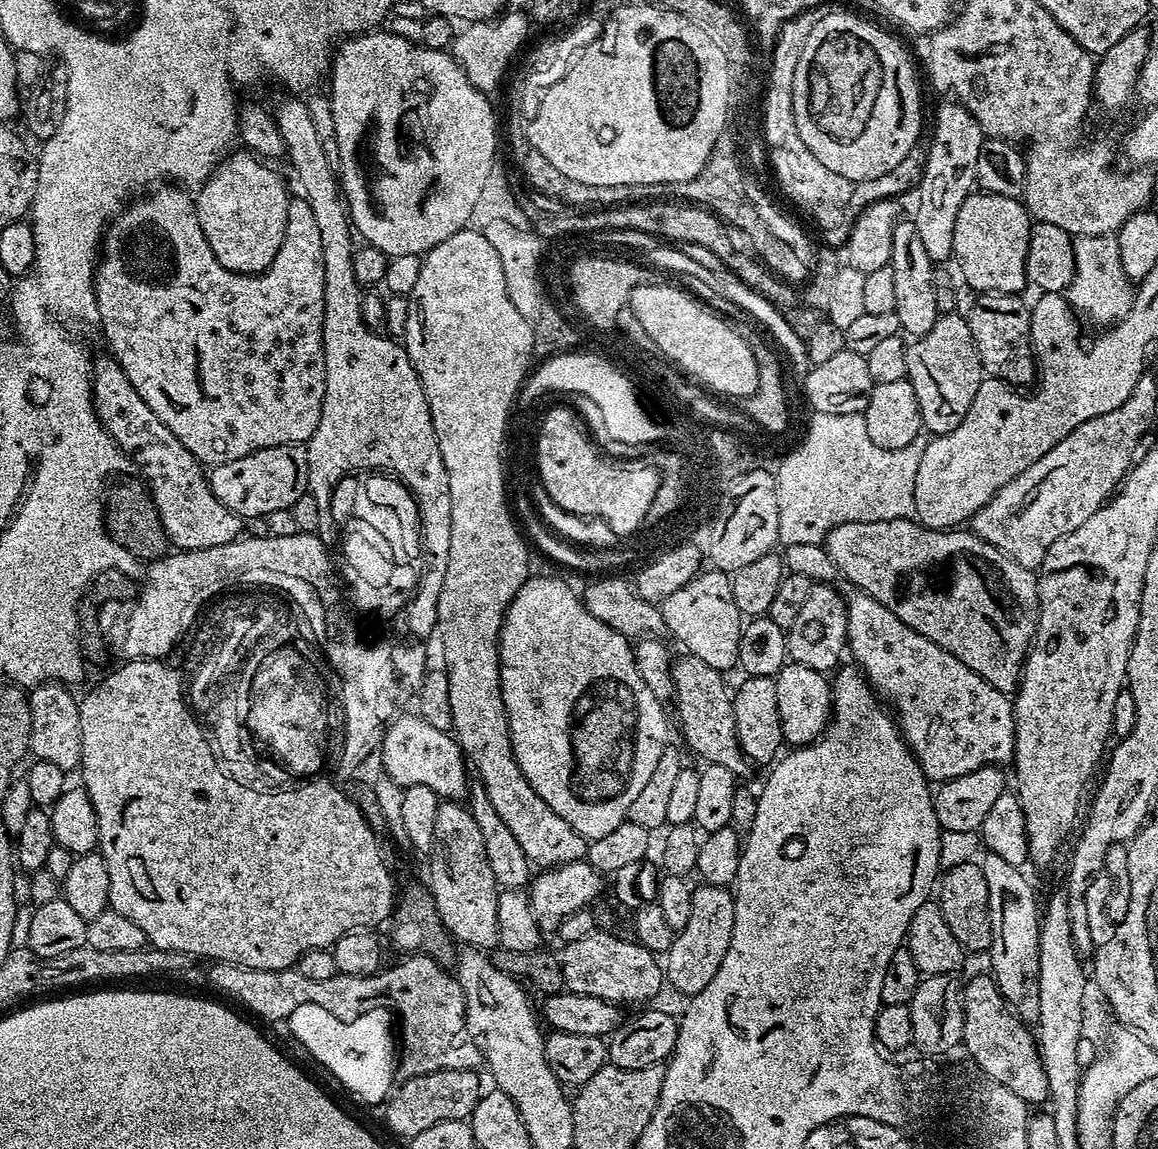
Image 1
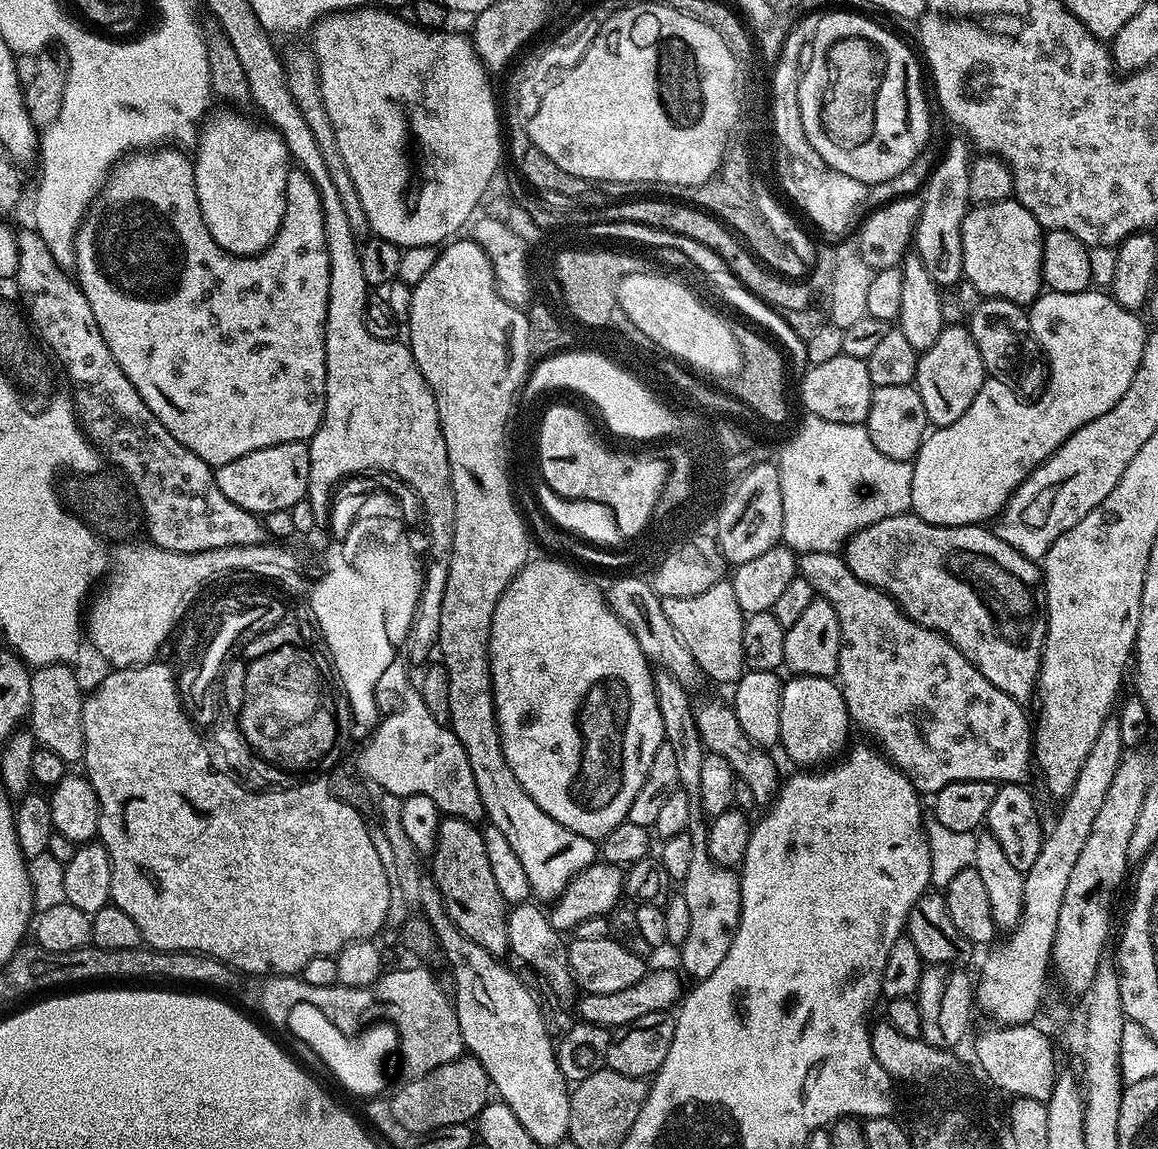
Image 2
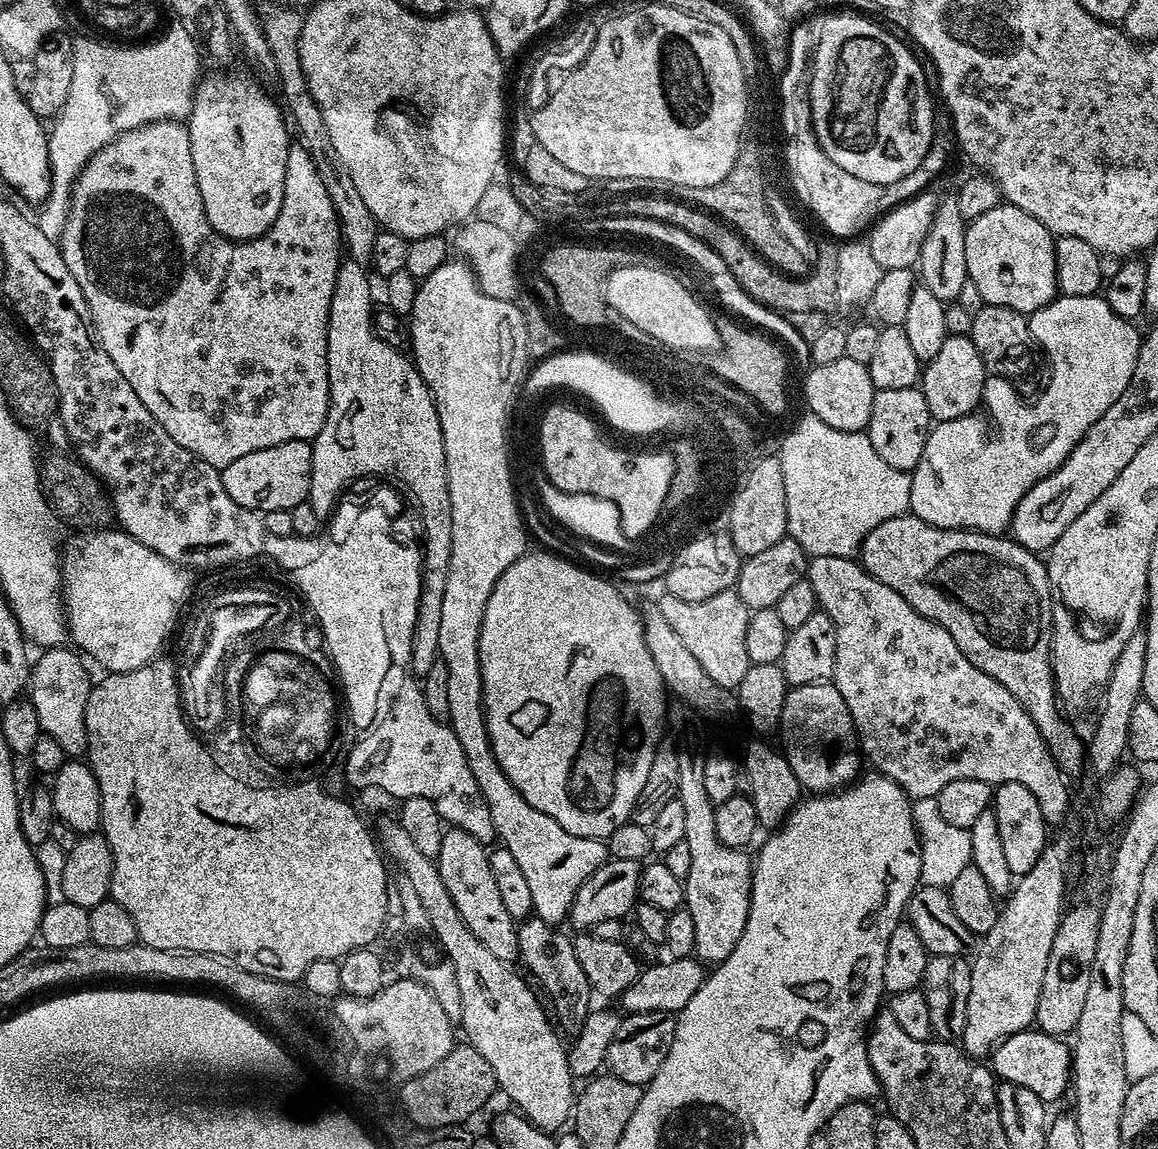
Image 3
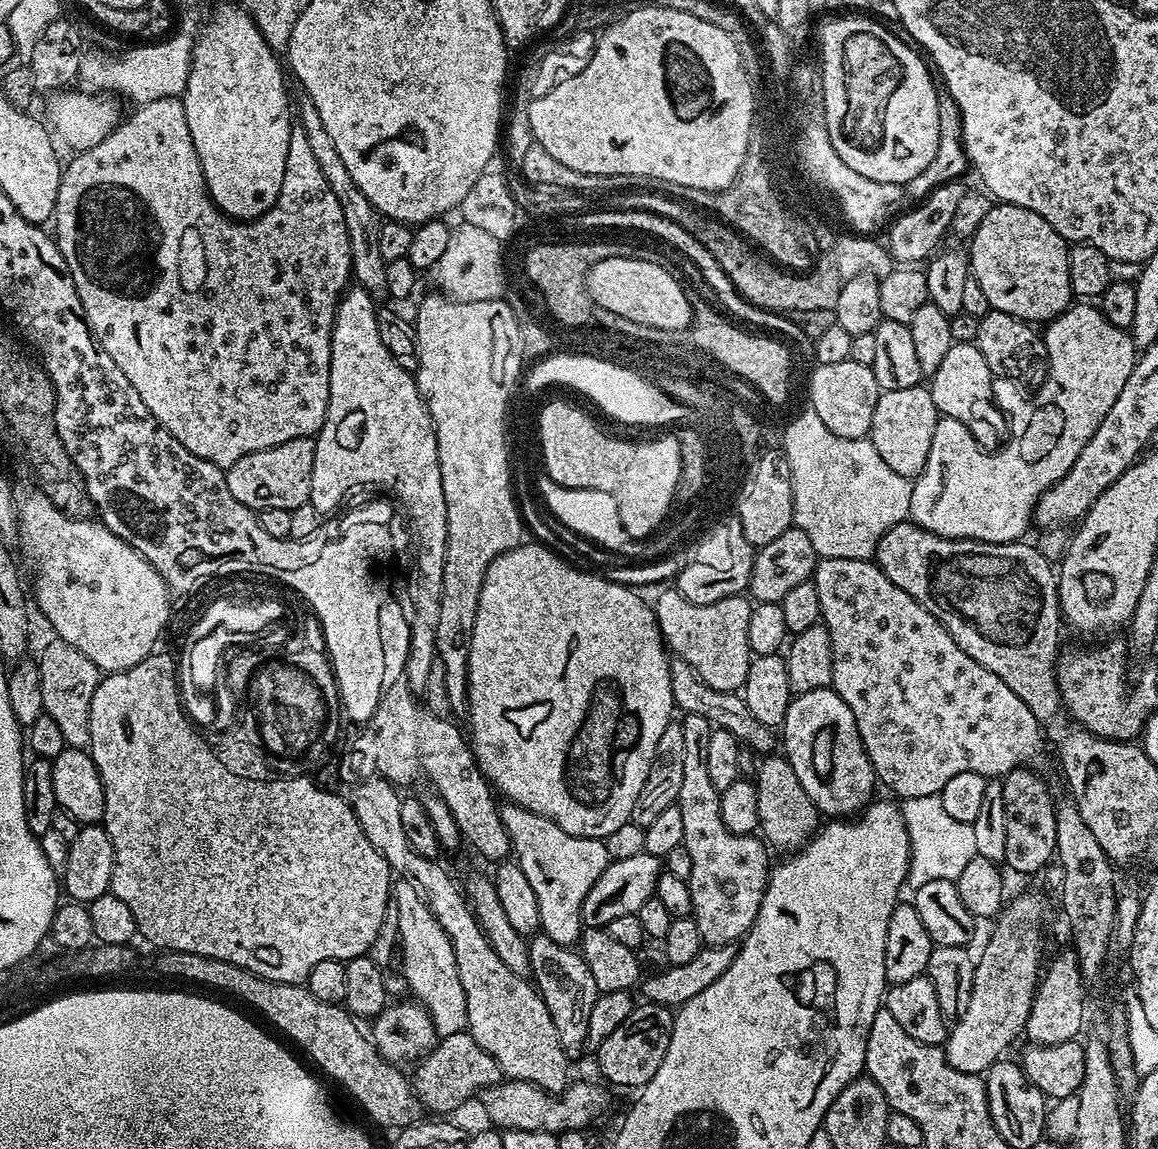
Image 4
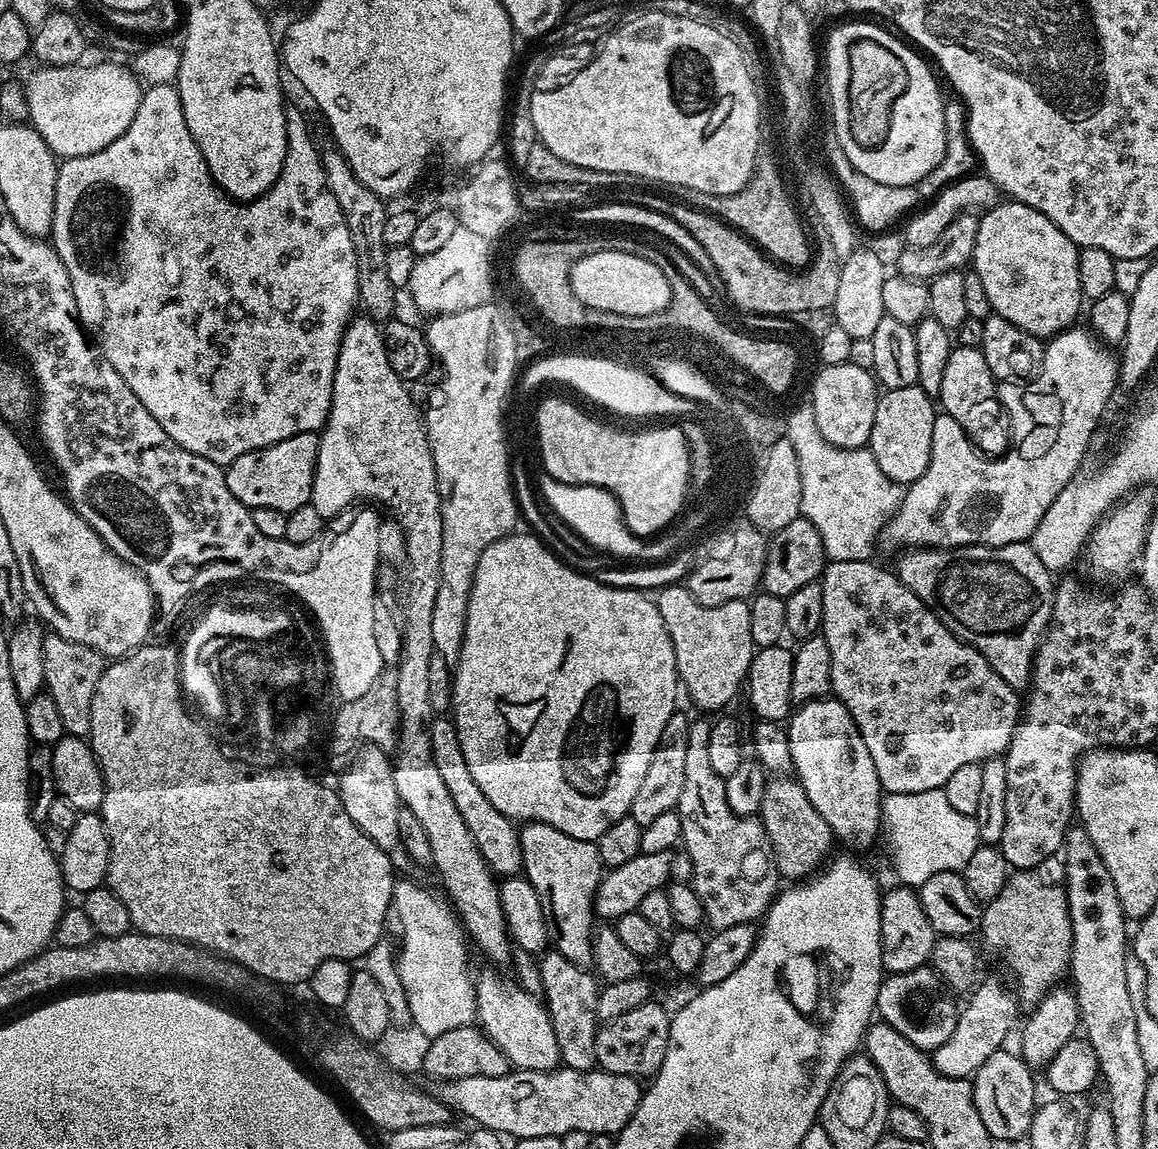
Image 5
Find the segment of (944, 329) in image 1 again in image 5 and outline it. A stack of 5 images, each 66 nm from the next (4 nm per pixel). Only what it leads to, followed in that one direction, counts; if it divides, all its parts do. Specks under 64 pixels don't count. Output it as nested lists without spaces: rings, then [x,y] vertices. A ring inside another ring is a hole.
[[[953,347],[950,358],[946,358],[938,404],[943,415],[954,418],[969,442],[985,457],[999,458],[1009,451],[1013,439],[1008,414],[1000,404],[998,382],[990,374],[990,366],[986,366],[986,358],[979,348]]]

